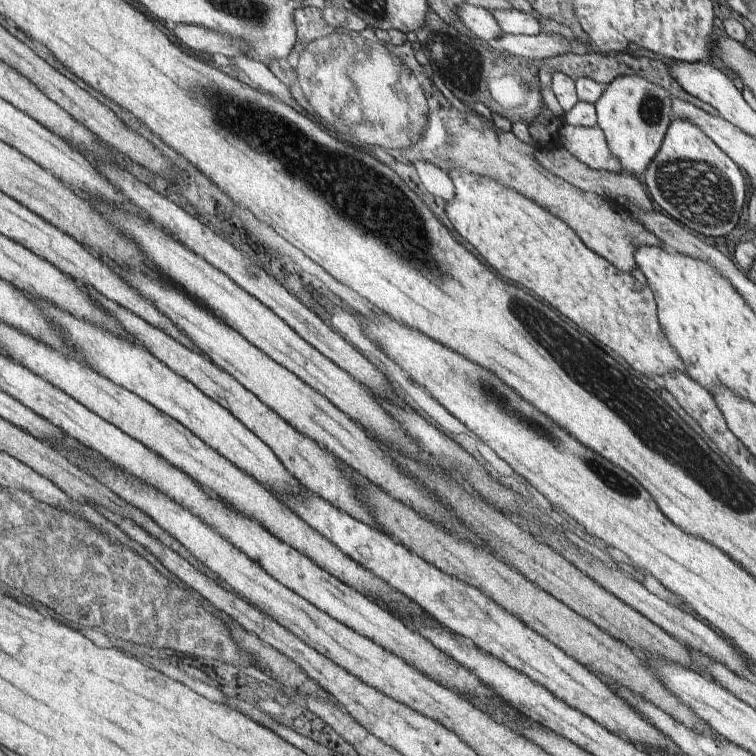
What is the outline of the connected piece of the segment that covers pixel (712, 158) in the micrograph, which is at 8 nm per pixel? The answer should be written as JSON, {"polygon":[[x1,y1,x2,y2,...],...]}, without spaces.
{"polygon":[[673,120,656,158,646,168,650,199,678,223,712,241,732,231,746,202,741,169,692,122]]}

